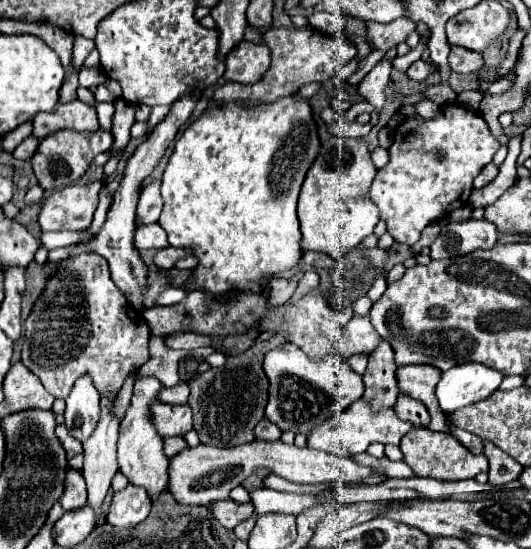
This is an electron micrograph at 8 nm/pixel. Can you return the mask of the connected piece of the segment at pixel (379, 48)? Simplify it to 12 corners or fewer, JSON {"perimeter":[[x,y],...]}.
{"perimeter":[[402,18],[390,24],[366,22],[374,50],[373,68],[390,46],[408,38],[416,24]]}

